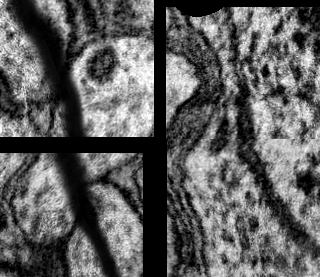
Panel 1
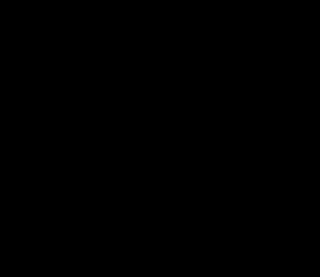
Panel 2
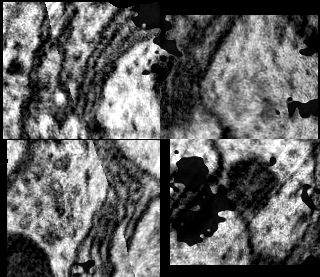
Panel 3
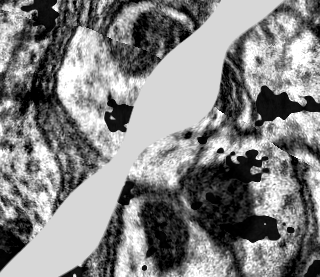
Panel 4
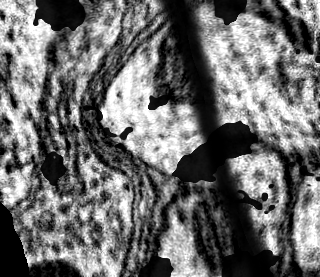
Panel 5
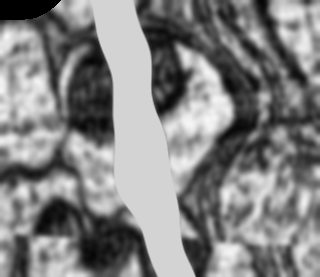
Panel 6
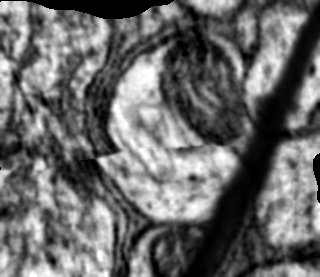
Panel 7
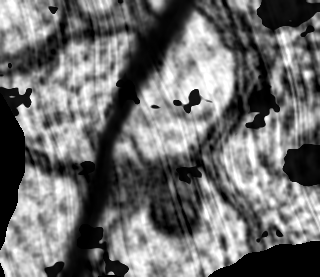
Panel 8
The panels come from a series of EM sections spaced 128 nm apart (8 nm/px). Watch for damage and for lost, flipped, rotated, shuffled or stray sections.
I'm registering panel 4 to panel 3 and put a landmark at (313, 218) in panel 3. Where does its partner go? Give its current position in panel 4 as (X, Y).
(313, 219)

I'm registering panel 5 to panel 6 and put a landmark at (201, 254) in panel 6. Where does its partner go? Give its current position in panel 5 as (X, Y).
(201, 253)

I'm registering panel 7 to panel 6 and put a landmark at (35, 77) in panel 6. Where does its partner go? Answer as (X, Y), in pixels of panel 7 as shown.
(270, 56)

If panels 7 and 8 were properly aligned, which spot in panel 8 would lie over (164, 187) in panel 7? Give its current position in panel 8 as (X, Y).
(173, 111)

